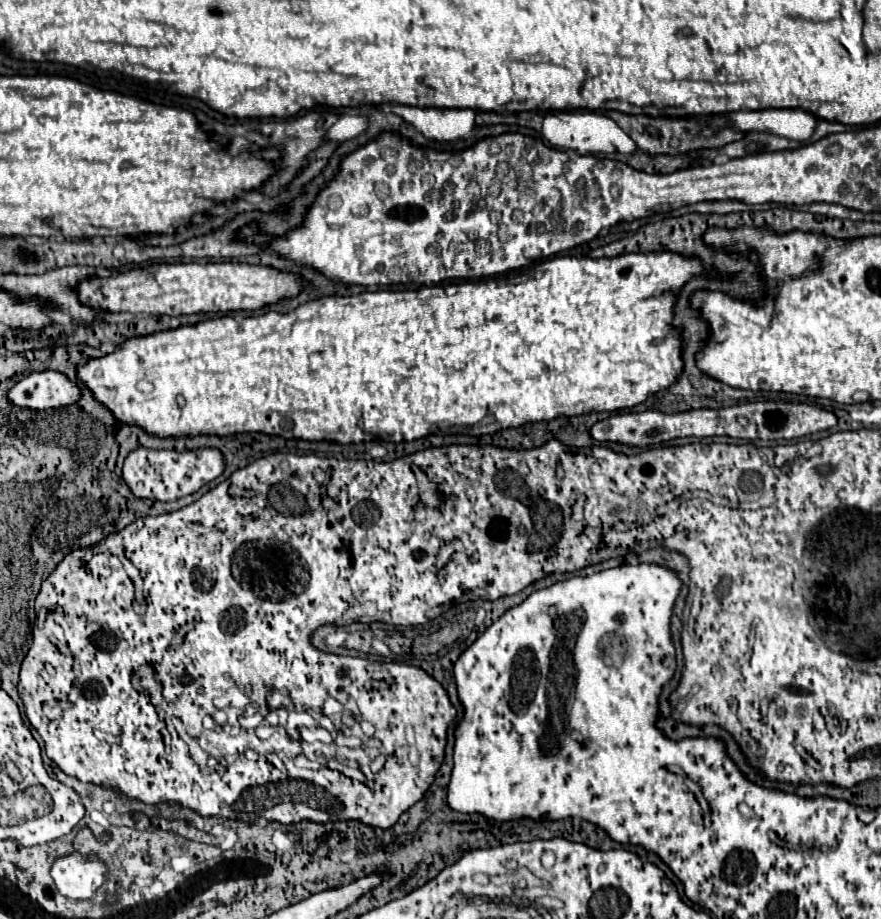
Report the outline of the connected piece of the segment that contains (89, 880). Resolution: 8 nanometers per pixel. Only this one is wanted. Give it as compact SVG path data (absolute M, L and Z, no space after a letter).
M79 853L57 859L51 867L51 877L57 889L69 899L91 899L105 883L105 865L99 861L85 861Z

